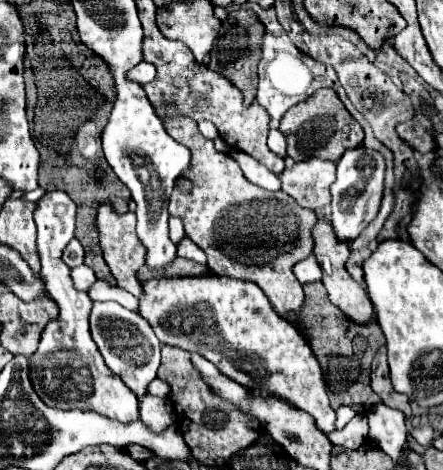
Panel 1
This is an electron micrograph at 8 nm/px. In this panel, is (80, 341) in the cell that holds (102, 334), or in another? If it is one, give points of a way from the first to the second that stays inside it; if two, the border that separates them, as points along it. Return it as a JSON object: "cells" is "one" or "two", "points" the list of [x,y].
{"cells":"two","points":[[93,302],[89,316],[89,328],[92,339],[98,346],[110,371],[119,375],[120,379],[126,384],[126,387],[139,398]]}

